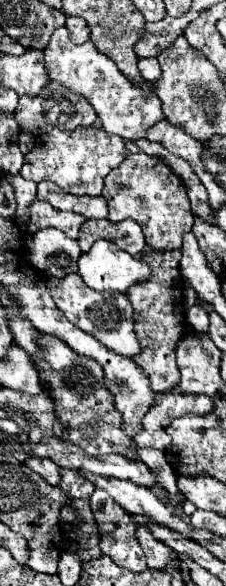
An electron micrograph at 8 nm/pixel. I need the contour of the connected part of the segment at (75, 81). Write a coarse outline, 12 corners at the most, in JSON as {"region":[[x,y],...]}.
{"region":[[57,28],[45,48],[51,80],[85,96],[125,140],[163,120],[155,94],[123,76],[91,40]]}

